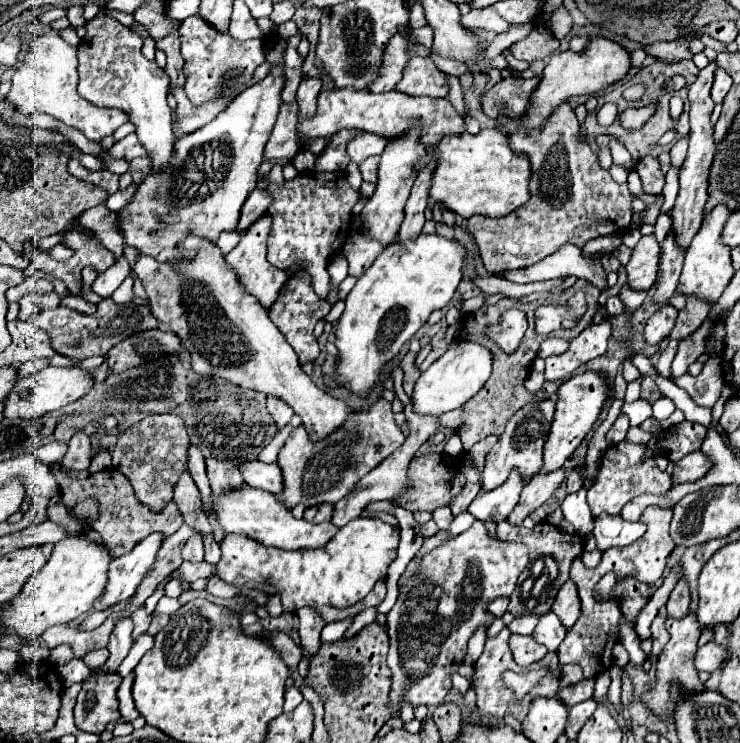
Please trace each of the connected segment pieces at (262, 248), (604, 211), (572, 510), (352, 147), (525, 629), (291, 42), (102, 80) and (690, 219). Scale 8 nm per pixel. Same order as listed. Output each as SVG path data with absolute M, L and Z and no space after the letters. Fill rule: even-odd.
M268 215L260 217L240 239L240 243L226 255L226 263L228 267L232 267L232 271L238 273L238 279L240 279L240 285L250 293L250 295L256 295L256 299L260 301L262 307L270 309L272 303L276 301L276 295L280 291L280 285L288 279L288 271L278 271L276 267L272 267L268 261L266 261L266 239L268 239L268 231L270 231L270 223L272 219Z
M570 105L558 107L548 119L548 125L538 131L526 131L518 119L510 117L500 117L498 123L500 129L508 133L512 151L528 157L532 175L528 185L530 199L524 207L518 207L504 217L474 215L468 219L482 263L490 273L530 267L566 243L582 249L590 239L622 235L628 231L632 221L632 201L636 195L630 193L628 183L614 183L610 173L598 165L592 149L576 139L578 121Z
M582 487L580 491L572 493L572 495L566 495L560 503L562 507L562 515L566 521L570 521L576 529L576 533L580 537L586 537L590 531L592 531L592 523L594 523L594 517L588 509L588 503L586 503L586 489Z
M358 131L358 133L354 133L354 137L348 139L346 151L348 151L348 155L350 155L350 159L354 163L362 163L370 155L382 155L386 143L388 141L378 137L378 135L370 135L370 133Z
M530 615L530 617L520 617L520 619L514 619L514 621L508 625L508 629L510 629L512 633L532 635L532 631L534 631L534 627L536 627L536 623L538 623L538 619L540 619L540 617L534 617L534 615Z
M302 33L286 39L286 55L284 55L284 89L282 89L282 101L290 103L296 99L296 89L302 81L302 59L296 53L296 45L300 43Z
M98 15L86 23L86 37L78 47L78 93L96 107L116 107L128 113L136 125L136 135L146 147L154 171L164 171L174 151L174 113L166 103L170 77L142 55L144 37L108 15Z
M708 63L706 69L700 71L698 79L694 85L688 87L688 99L690 99L690 145L688 145L688 155L686 161L680 169L680 191L676 197L676 203L670 211L672 217L672 231L676 231L676 243L680 243L680 247L684 247L684 251L688 249L688 243L692 241L692 237L696 235L696 231L702 225L702 211L704 205L708 201L708 171L712 165L712 157L714 157L714 127L710 123L710 113L714 109L714 103L710 99L710 87L714 81L714 71L716 71L716 63Z

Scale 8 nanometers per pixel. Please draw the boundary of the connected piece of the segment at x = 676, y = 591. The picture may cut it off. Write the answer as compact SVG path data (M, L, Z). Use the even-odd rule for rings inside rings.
M678 581L678 585L672 589L670 593L670 599L666 603L666 611L668 611L668 617L676 619L676 617L684 617L690 609L690 593L688 593L688 587L684 581Z

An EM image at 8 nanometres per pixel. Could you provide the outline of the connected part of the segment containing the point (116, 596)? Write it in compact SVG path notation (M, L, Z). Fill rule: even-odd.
M152 533L140 541L130 553L118 557L108 567L108 583L104 595L100 597L102 609L110 609L120 601L126 601L134 595L138 583L144 579L146 571L154 563L154 557L162 545L162 535Z

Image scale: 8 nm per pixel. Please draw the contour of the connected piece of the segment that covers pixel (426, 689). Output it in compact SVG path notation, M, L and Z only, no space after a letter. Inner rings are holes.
M474 521L468 531L442 543L440 547L422 557L420 571L400 585L398 601L386 615L386 631L390 635L388 667L394 675L390 703L396 713L400 699L406 699L412 707L436 707L444 701L446 693L452 687L450 675L456 673L464 661L468 639L474 635L478 625L490 625L494 621L494 615L488 613L488 603L498 597L510 597L516 587L516 579L526 565L528 547L524 547L524 543L504 543L492 539L484 523L480 521Z

